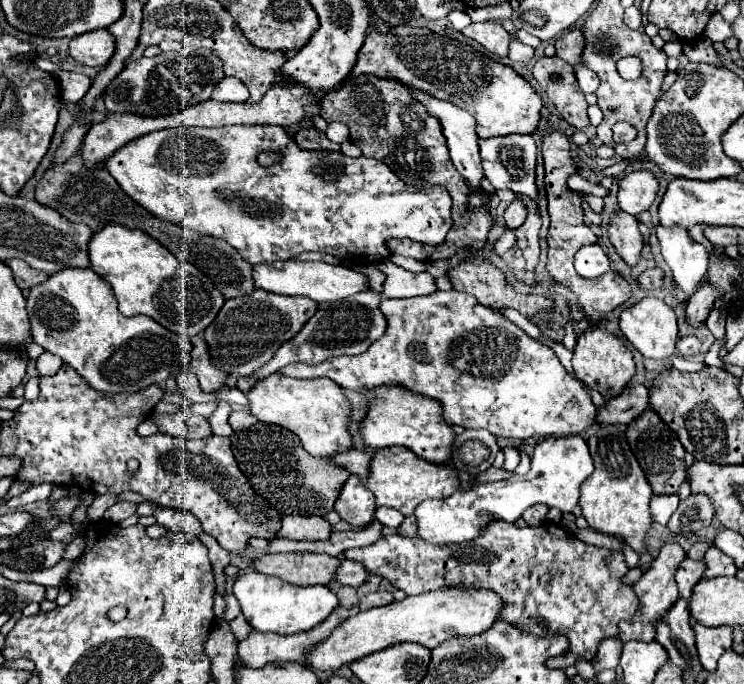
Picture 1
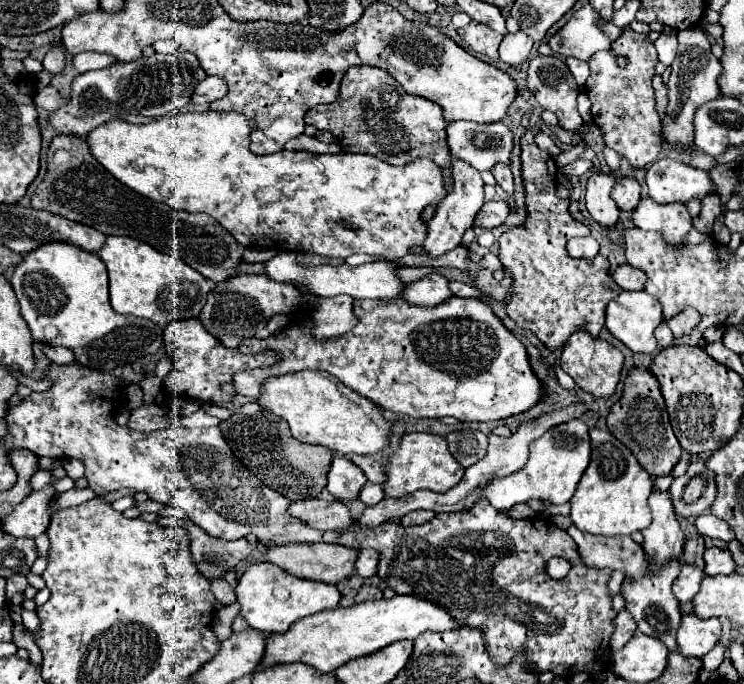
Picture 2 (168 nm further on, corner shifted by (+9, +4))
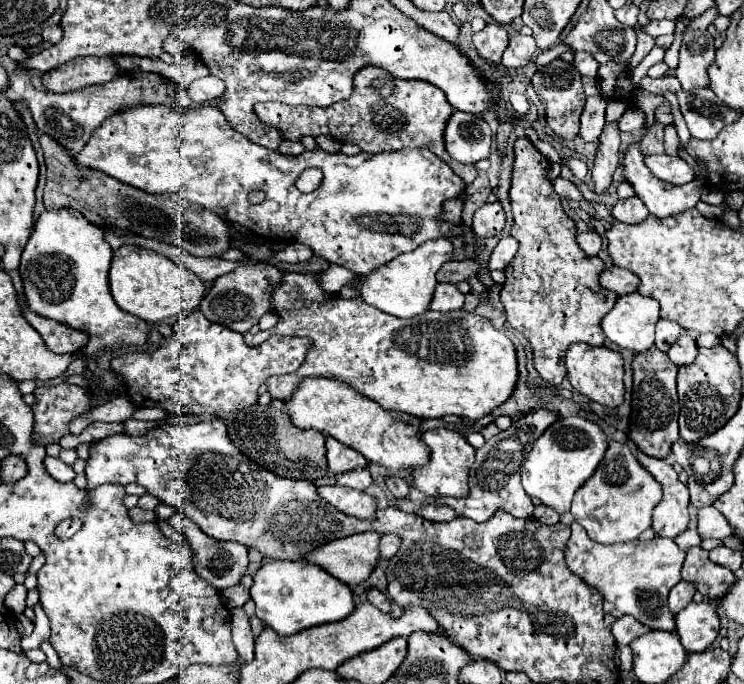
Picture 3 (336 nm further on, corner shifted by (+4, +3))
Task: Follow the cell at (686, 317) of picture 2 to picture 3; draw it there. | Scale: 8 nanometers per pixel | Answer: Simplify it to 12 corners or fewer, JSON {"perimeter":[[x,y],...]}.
{"perimeter":[[687,333],[669,347],[667,355],[677,365],[693,363],[697,345]]}

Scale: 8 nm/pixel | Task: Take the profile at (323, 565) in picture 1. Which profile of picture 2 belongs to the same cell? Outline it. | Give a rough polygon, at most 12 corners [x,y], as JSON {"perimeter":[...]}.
{"perimeter":[[340,544],[270,546],[286,572],[338,584],[360,550]]}

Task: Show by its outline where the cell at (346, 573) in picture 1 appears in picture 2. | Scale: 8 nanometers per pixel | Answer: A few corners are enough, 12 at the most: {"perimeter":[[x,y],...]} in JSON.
{"perimeter":[[374,548],[360,552],[356,574],[362,578],[374,576],[380,554]]}

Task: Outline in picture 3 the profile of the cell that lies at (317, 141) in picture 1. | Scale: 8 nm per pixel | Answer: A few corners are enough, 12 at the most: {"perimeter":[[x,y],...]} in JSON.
{"perimeter":[[283,141],[277,151],[299,155],[305,151],[301,141]]}

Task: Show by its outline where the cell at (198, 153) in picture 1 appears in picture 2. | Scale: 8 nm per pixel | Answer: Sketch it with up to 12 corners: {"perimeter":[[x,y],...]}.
{"perimeter":[[112,120],[134,192],[244,246],[406,256],[436,162],[250,152],[252,122]]}

